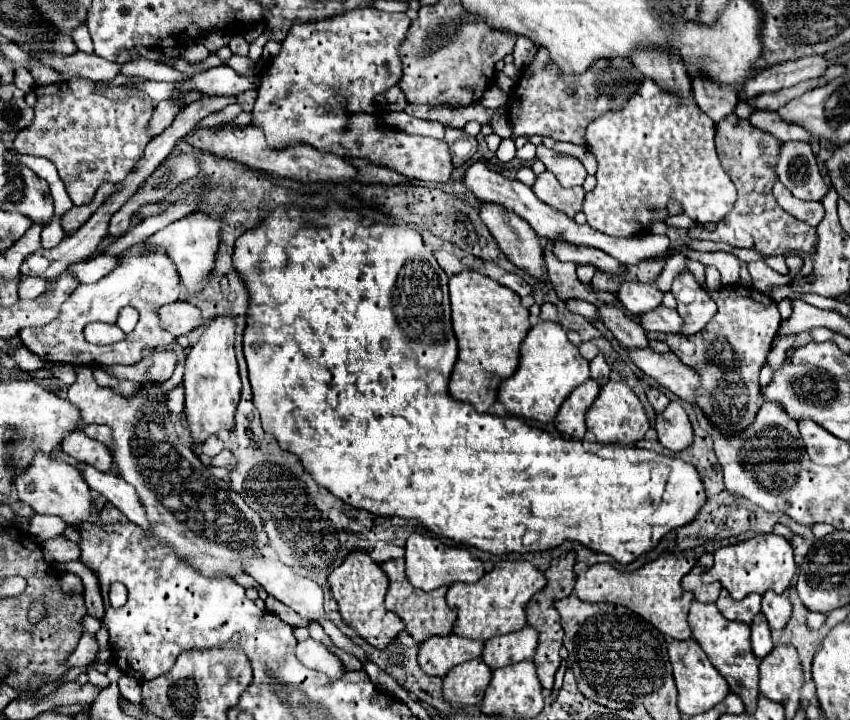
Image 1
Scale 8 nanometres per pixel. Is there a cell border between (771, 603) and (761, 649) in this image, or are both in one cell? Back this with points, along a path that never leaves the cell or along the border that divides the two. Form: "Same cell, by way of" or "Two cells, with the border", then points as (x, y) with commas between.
Two cells, with the border (761, 612), (766, 616), (768, 625), (770, 626), (771, 630)

